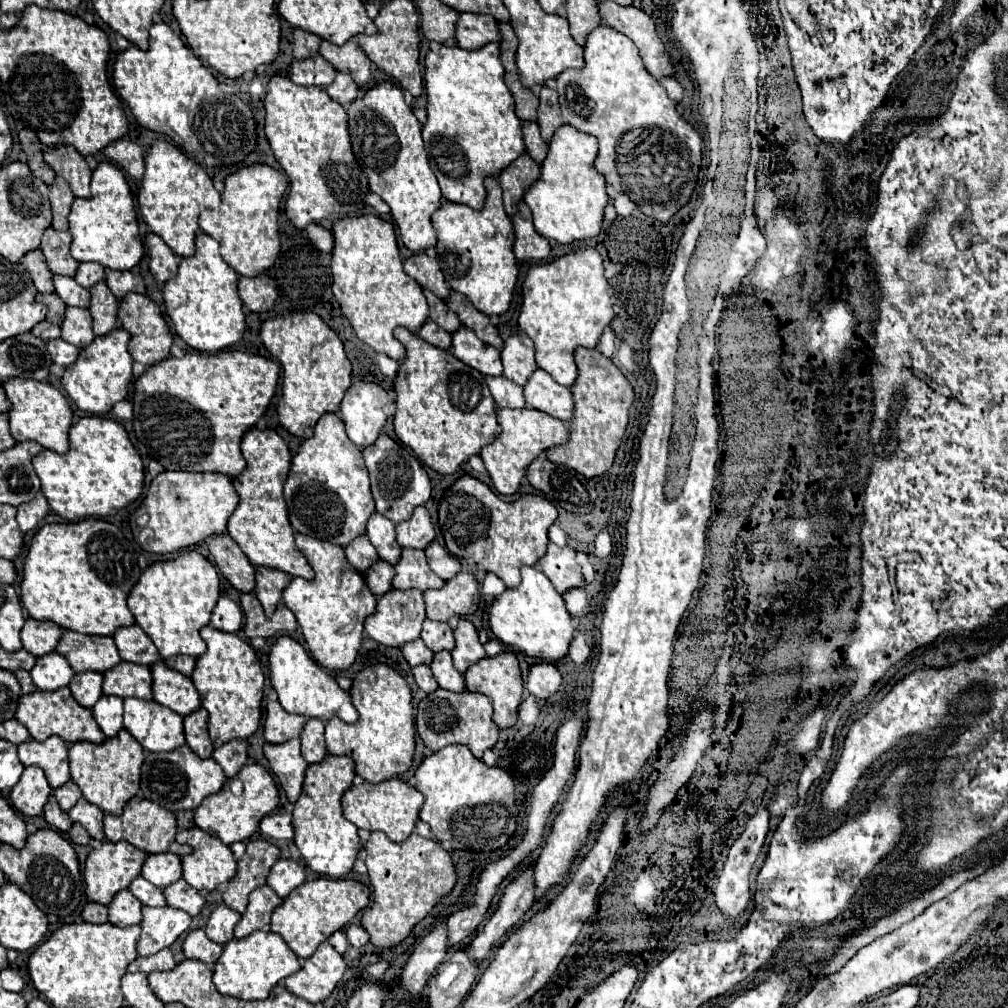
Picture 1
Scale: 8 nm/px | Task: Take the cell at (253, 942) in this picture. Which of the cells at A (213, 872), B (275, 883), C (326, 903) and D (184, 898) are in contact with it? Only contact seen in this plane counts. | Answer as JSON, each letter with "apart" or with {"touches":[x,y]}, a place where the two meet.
{"A":"apart","B":"apart","C":{"touches":[286,944]},"D":"apart"}

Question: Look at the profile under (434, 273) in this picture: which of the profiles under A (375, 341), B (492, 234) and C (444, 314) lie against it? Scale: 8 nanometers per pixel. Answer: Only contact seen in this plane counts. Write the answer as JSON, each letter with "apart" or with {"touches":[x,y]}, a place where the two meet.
{"A":{"touches":[411,277]},"B":{"touches":[443,275]},"C":{"touches":[434,294]}}

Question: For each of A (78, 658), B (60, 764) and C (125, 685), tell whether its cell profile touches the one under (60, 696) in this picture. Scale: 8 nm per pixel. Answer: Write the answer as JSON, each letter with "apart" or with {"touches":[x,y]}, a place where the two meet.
{"A":"apart","B":{"touches":[49,737]},"C":"apart"}

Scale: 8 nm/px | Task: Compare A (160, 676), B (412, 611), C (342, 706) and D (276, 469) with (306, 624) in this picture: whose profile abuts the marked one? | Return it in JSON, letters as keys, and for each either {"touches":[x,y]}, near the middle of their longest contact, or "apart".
{"A":"apart","B":{"touches":[369,616]},"C":{"touches":[318,663]},"D":{"touches":[307,561]}}

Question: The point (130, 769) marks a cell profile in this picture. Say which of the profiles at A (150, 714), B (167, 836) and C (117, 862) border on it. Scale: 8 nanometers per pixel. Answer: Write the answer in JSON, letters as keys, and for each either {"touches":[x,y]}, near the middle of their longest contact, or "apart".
{"A":{"touches":[135,739]},"B":{"touches":[123,808]},"C":"apart"}

